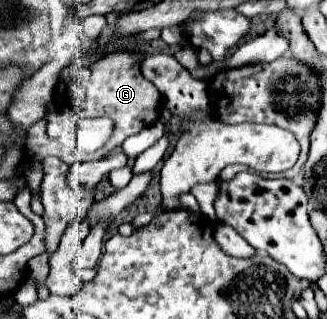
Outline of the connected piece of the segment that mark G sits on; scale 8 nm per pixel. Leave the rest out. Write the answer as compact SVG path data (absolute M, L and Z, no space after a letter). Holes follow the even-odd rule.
M112 51L106 53L102 59L92 63L90 67L80 67L78 71L72 73L68 91L72 97L72 107L78 111L80 117L112 117L116 121L116 131L112 139L96 153L82 155L84 161L92 159L102 159L116 147L124 143L126 137L136 135L138 131L154 125L160 119L160 107L164 105L164 99L160 99L160 91L156 87L150 87L150 83L144 79L140 73L140 63L146 57L142 51ZM154 111L154 113L152 113ZM154 117L154 119L152 119ZM154 121L154 123L150 123Z

